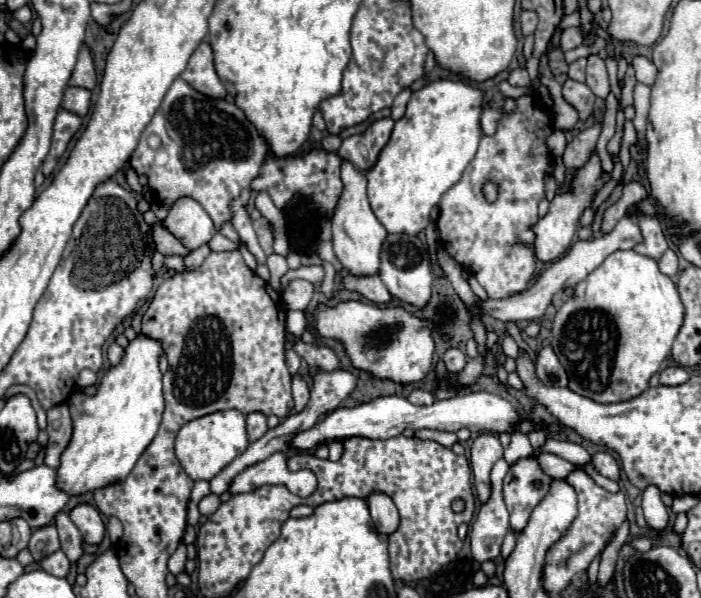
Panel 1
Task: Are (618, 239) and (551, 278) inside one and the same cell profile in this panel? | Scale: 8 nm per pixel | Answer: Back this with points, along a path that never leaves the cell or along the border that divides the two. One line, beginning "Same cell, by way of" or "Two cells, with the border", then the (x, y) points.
Same cell, by way of (583, 255)

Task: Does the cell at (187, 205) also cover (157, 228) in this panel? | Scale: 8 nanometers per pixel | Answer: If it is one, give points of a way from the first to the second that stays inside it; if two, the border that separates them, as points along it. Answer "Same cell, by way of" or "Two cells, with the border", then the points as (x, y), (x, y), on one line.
Two cells, with the border (163, 222), (164, 227), (191, 252)

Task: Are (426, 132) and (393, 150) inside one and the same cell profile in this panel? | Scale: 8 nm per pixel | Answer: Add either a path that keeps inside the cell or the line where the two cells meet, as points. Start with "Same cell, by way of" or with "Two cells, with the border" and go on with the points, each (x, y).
Same cell, by way of (409, 140)

